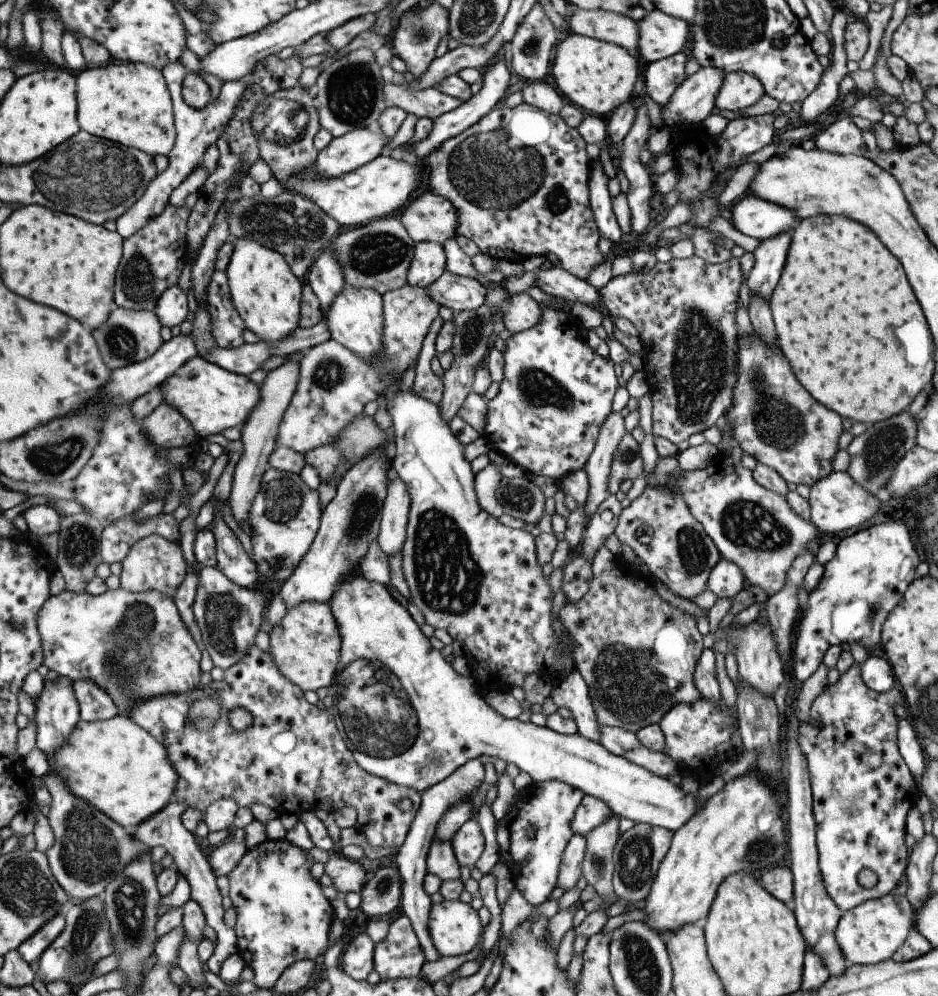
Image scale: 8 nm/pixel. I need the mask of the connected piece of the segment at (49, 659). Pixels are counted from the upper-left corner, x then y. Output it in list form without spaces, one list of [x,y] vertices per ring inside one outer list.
[[[123,588],[109,589],[100,595],[92,595],[87,592],[76,593],[73,591],[63,591],[61,594],[52,595],[48,598],[48,601],[44,604],[44,608],[41,609],[38,628],[41,633],[42,643],[44,644],[44,664],[49,668],[49,672],[54,675],[62,675],[63,677],[69,677],[73,682],[77,679],[93,679],[96,683],[99,683],[105,690],[109,691],[109,694],[114,698],[121,715],[128,715],[128,712],[139,701],[145,699],[152,699],[159,695],[173,695],[177,696],[180,693],[186,693],[199,685],[200,671],[200,651],[201,646],[197,646],[197,642],[194,641],[193,634],[189,630],[189,626],[186,626],[186,622],[179,607],[176,605],[173,597],[158,590],[148,590],[143,592],[131,592]]]

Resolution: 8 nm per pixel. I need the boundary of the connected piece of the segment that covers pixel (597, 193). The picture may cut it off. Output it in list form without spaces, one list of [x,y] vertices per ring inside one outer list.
[[[599,159],[590,160],[586,182],[590,209],[600,236],[610,240],[612,244],[617,244],[624,236],[612,211],[612,198],[607,188],[608,180],[605,173],[603,173],[603,169],[601,169]]]

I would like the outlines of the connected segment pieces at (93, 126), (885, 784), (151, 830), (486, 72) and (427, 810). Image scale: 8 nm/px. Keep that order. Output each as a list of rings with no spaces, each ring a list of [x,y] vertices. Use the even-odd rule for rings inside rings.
[[[145,63],[100,64],[83,69],[77,76],[77,86],[82,130],[121,145],[138,148],[152,157],[162,154],[169,158],[176,148],[178,132],[172,93],[163,71]]]
[[[853,662],[852,666],[844,673],[840,673],[837,682],[834,684],[827,684],[824,690],[821,691],[821,694],[817,695],[817,698],[813,700],[810,709],[808,710],[808,721],[806,723],[799,721],[798,727],[796,728],[796,741],[799,745],[802,757],[805,759],[806,769],[808,772],[819,874],[821,875],[826,893],[831,897],[835,906],[837,906],[842,913],[858,904],[861,904],[862,902],[865,902],[866,900],[886,895],[903,879],[906,860],[908,859],[907,849],[903,843],[903,838],[905,838],[906,834],[904,820],[907,810],[912,806],[915,806],[919,796],[912,774],[909,772],[905,761],[901,758],[896,743],[898,717],[893,713],[891,706],[897,703],[902,704],[902,702],[902,692],[897,686],[893,686],[887,690],[887,692],[882,693],[875,692],[868,686],[865,686],[860,678],[860,668]],[[861,868],[868,868],[875,872],[877,876],[876,884],[870,889],[862,888],[857,884],[857,873]]]
[[[173,800],[159,813],[154,814],[148,821],[137,825],[133,830],[134,837],[144,842],[148,847],[163,846],[174,858],[175,866],[183,873],[190,888],[190,900],[195,901],[202,910],[205,924],[215,932],[215,948],[213,954],[203,963],[205,970],[218,974],[222,960],[225,960],[231,953],[236,952],[236,936],[234,929],[227,927],[222,920],[223,910],[221,908],[221,895],[215,885],[215,875],[212,868],[208,866],[208,860],[203,857],[195,843],[194,834],[185,830],[182,821],[185,812],[184,803]]]
[[[497,59],[490,63],[482,70],[481,75],[482,85],[476,94],[471,95],[466,101],[463,101],[457,106],[457,108],[432,120],[432,129],[428,137],[414,145],[414,153],[418,158],[418,162],[420,162],[424,156],[427,156],[427,153],[435,150],[445,139],[451,138],[453,135],[469,128],[469,126],[475,124],[475,122],[482,116],[485,116],[491,109],[495,108],[495,106],[501,105],[505,89],[515,80],[507,71],[502,59]]]
[[[471,759],[455,769],[447,778],[420,793],[420,803],[415,818],[411,821],[406,837],[395,854],[394,866],[401,879],[400,907],[411,923],[413,932],[423,951],[424,960],[427,960],[427,962],[436,960],[438,954],[431,944],[427,926],[431,902],[429,895],[422,887],[422,880],[426,873],[426,854],[434,837],[437,821],[441,818],[445,809],[463,799],[470,799],[481,784],[482,778],[483,765],[479,763],[478,759]]]

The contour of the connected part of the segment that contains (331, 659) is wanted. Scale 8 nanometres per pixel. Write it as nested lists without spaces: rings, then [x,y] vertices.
[[[303,601],[298,605],[290,606],[279,624],[272,626],[268,633],[270,657],[277,667],[277,670],[303,692],[306,690],[317,690],[321,686],[326,688],[332,684],[335,676],[336,662],[339,656],[340,640],[337,632],[337,625],[327,603],[319,601]]]

